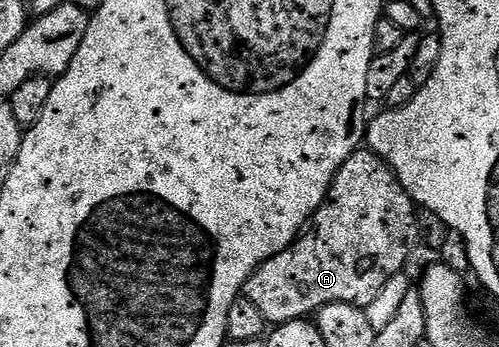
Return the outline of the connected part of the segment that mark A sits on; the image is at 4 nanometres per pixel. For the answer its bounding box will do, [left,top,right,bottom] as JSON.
[243,147,419,326]

